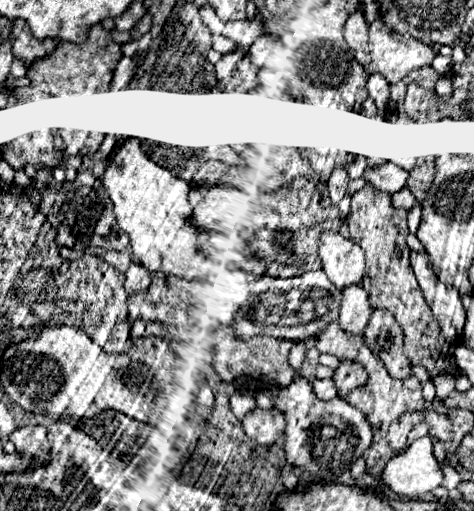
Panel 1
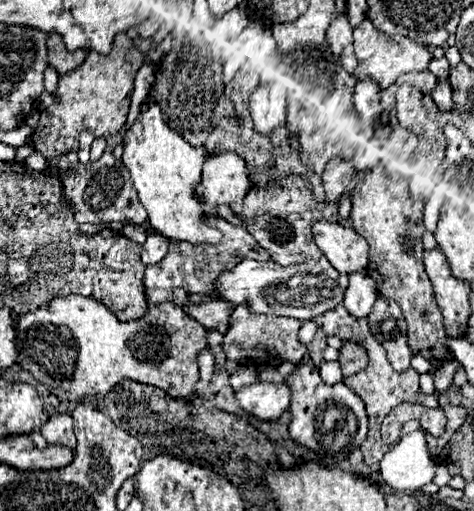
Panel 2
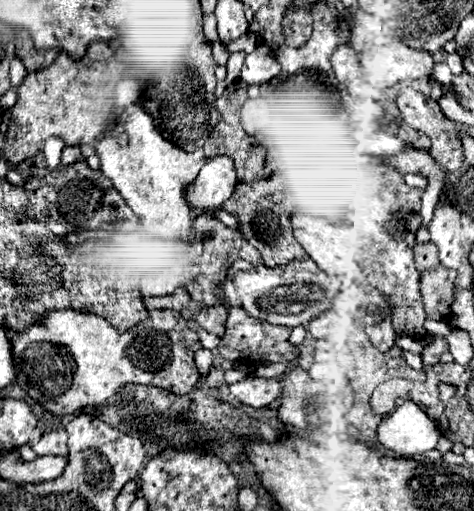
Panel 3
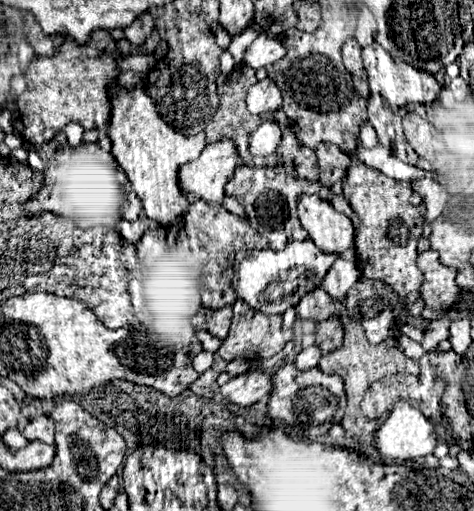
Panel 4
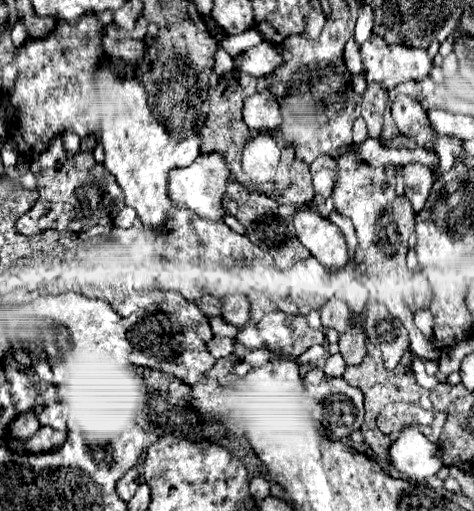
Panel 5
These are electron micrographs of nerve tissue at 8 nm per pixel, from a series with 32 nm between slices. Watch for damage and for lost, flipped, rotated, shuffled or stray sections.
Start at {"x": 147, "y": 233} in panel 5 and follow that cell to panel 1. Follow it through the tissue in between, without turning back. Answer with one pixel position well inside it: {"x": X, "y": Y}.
{"x": 136, "y": 279}

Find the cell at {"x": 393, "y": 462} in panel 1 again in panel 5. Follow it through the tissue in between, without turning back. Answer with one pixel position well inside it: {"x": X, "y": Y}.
{"x": 412, "y": 455}

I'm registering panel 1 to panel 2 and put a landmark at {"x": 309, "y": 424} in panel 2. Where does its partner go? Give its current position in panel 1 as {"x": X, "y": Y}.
{"x": 306, "y": 442}

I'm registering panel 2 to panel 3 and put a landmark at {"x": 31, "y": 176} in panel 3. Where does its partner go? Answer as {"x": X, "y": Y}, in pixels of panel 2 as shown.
{"x": 66, "y": 167}

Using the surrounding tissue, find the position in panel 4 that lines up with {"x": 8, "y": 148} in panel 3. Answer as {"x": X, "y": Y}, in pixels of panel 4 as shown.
{"x": 30, "y": 133}

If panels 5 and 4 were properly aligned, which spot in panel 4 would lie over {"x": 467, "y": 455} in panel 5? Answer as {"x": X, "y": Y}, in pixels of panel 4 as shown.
{"x": 466, "y": 432}

